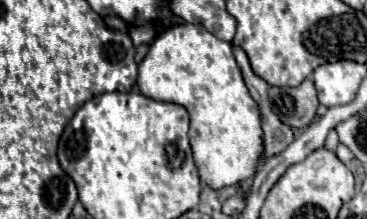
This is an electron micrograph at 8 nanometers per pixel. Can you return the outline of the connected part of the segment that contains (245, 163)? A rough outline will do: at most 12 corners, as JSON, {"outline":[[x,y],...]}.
{"outline":[[162,32],[138,66],[144,96],[190,114],[212,190],[256,174],[260,108],[232,44]]}

